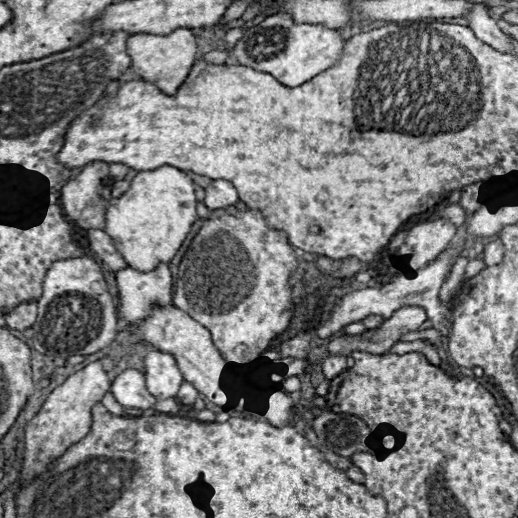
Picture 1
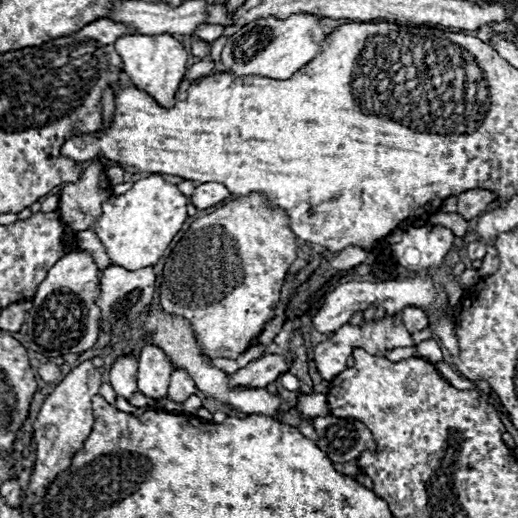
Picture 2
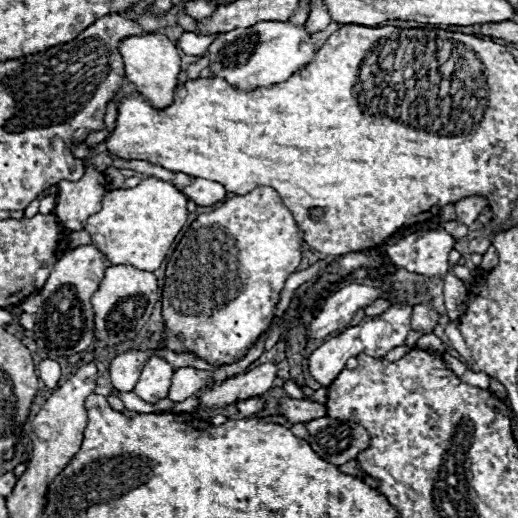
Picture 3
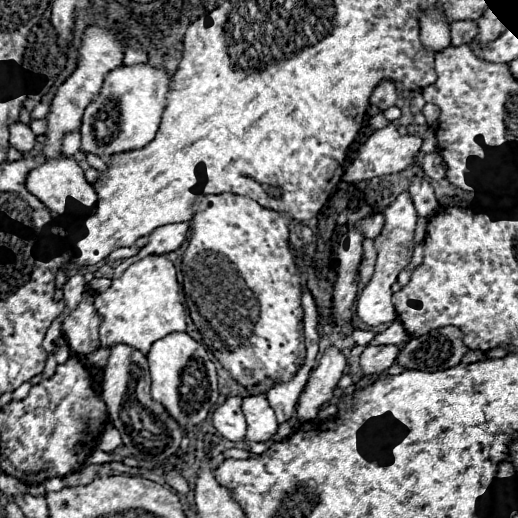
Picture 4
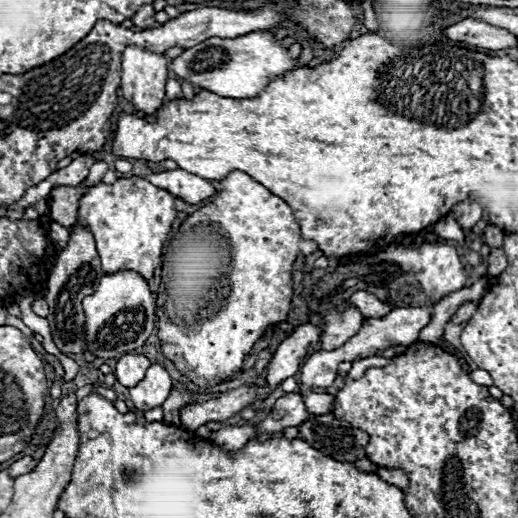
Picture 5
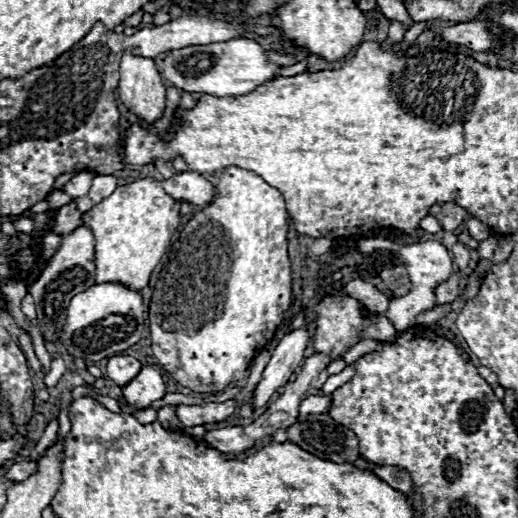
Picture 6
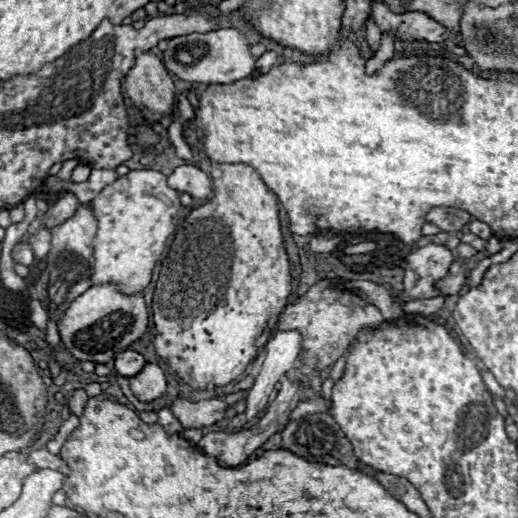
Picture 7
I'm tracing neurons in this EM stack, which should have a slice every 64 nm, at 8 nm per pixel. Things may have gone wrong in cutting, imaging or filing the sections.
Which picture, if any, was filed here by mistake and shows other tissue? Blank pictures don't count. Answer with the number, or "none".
none

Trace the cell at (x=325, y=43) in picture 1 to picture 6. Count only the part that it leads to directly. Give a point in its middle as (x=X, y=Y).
(x=225, y=71)

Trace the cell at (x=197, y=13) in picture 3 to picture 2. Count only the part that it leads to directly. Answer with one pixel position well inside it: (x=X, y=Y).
(x=216, y=13)

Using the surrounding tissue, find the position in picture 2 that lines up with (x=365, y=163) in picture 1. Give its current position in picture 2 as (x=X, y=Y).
(x=365, y=150)

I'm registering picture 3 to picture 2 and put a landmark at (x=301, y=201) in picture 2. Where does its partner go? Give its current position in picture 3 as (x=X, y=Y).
(x=303, y=205)

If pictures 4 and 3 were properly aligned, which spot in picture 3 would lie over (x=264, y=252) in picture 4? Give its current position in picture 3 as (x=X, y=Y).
(x=270, y=257)

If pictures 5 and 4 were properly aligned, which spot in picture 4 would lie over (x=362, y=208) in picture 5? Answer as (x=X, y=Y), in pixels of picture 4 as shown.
(x=297, y=160)

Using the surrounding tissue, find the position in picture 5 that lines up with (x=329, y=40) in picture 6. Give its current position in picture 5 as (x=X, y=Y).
(x=325, y=37)

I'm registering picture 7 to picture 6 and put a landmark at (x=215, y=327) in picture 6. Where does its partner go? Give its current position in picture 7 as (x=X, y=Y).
(x=217, y=314)

